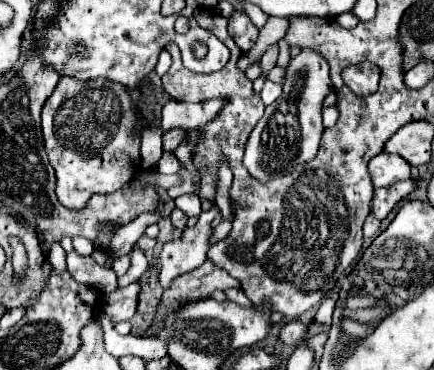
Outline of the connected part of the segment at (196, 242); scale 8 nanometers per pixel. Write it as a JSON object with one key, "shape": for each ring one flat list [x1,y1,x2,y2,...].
{"shape":[[214,205,210,211,200,213,198,223,194,227,186,227,182,231,182,237,176,241,170,241,164,245,160,253,160,285,162,289,168,289,172,281,184,273,194,271,204,263,208,253,208,237,212,233,212,219,220,213,220,209]]}

